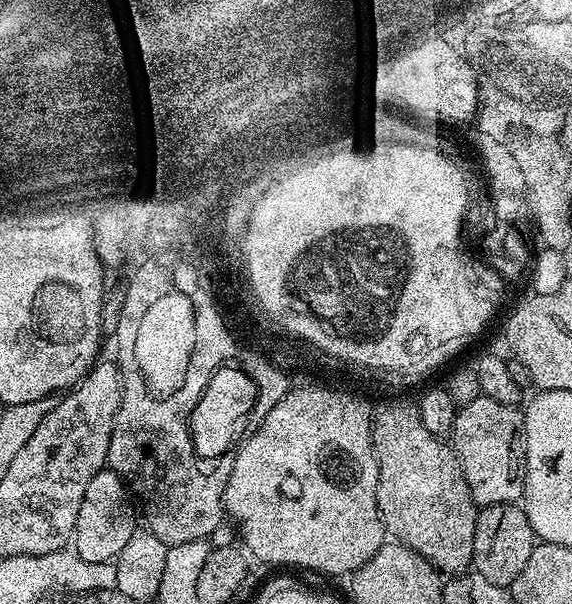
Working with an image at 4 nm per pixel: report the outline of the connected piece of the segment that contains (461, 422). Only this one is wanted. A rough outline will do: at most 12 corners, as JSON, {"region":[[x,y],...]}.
{"region":[[479,397],[451,431],[478,507],[525,492],[525,416]]}

